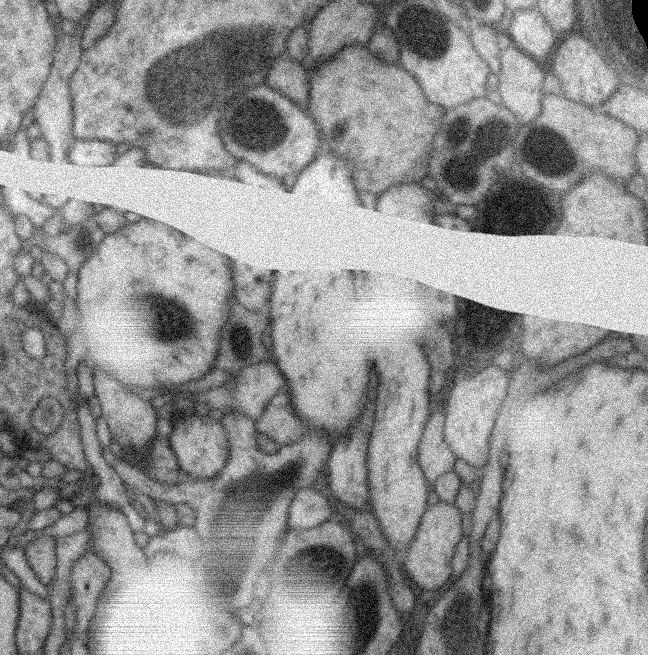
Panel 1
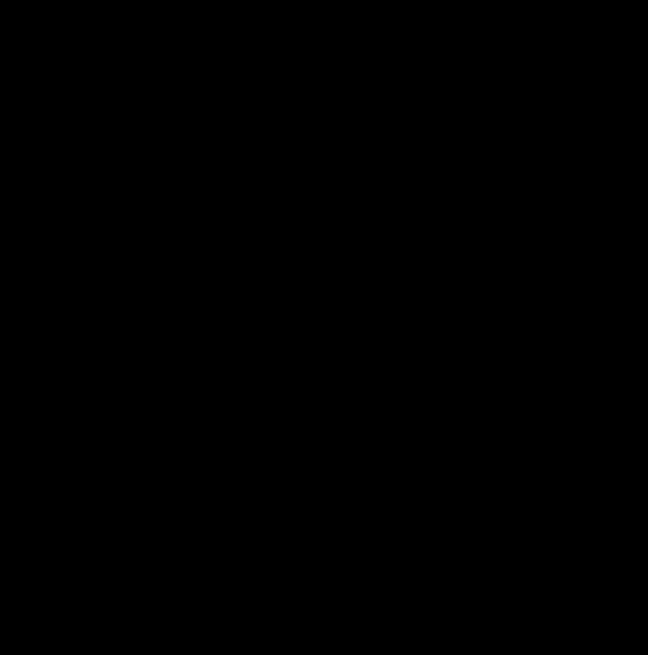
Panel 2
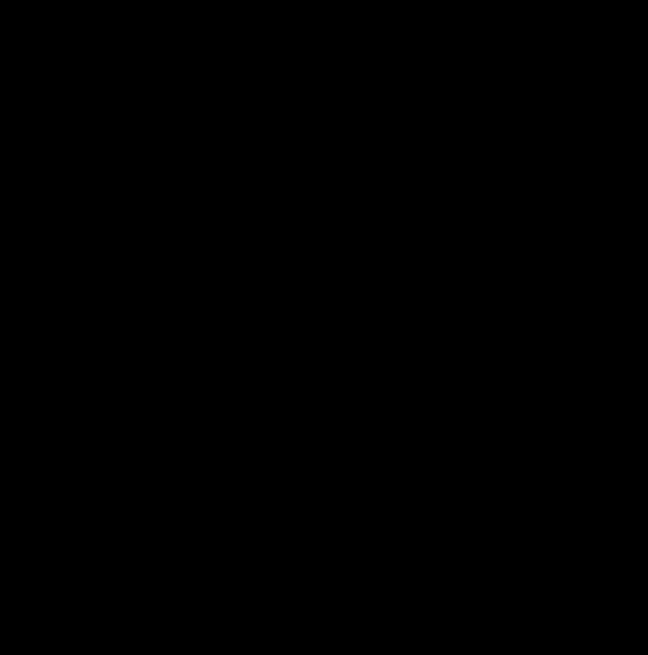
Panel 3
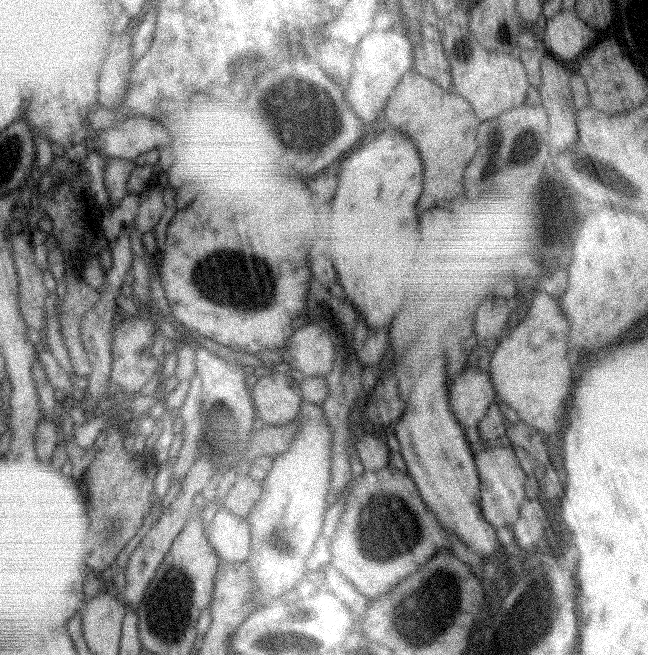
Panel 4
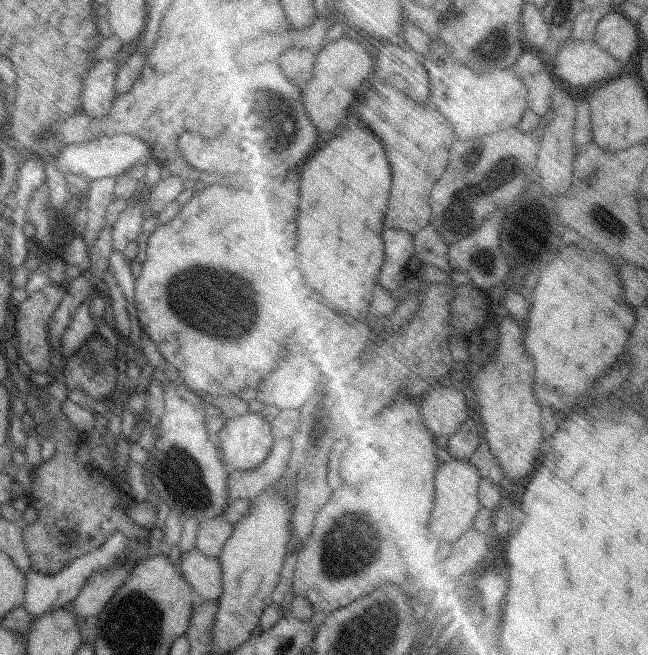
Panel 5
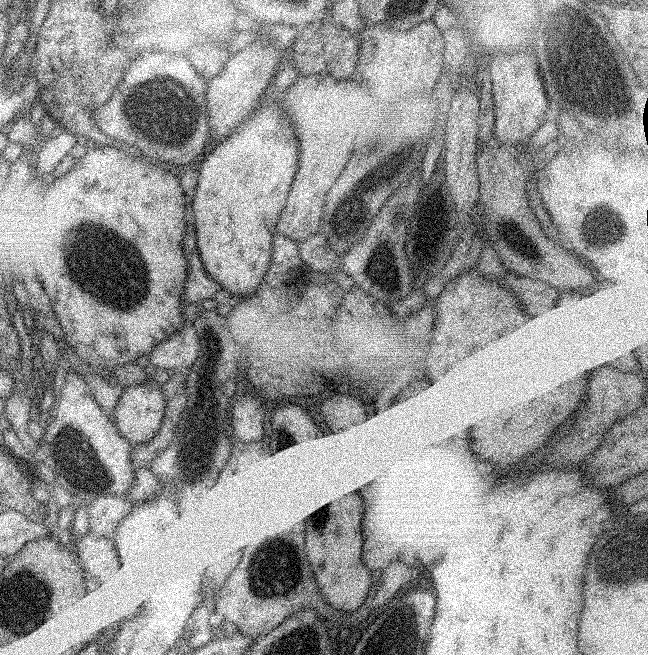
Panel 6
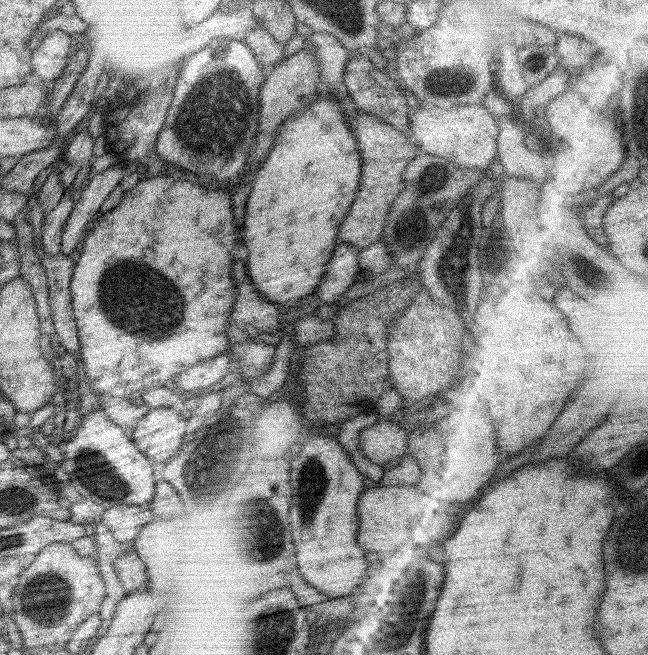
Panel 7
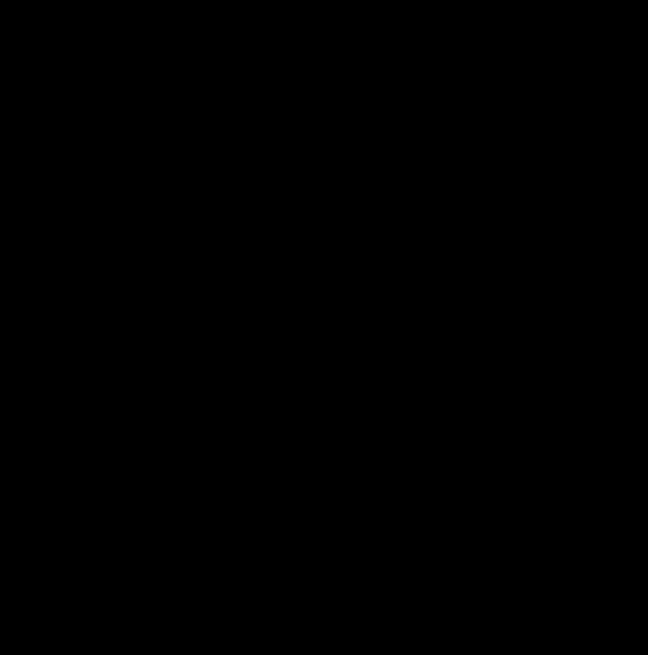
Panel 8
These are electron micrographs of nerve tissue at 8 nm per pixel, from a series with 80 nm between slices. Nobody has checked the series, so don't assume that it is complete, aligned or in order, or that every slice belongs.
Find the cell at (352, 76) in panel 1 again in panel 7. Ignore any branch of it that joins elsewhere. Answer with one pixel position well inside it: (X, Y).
(385, 151)

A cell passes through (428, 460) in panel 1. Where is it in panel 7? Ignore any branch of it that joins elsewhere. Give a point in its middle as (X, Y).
(384, 442)

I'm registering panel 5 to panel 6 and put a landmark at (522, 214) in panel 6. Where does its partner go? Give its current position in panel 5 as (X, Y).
(622, 206)

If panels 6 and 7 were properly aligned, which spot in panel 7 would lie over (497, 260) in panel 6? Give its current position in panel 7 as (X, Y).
(556, 276)

